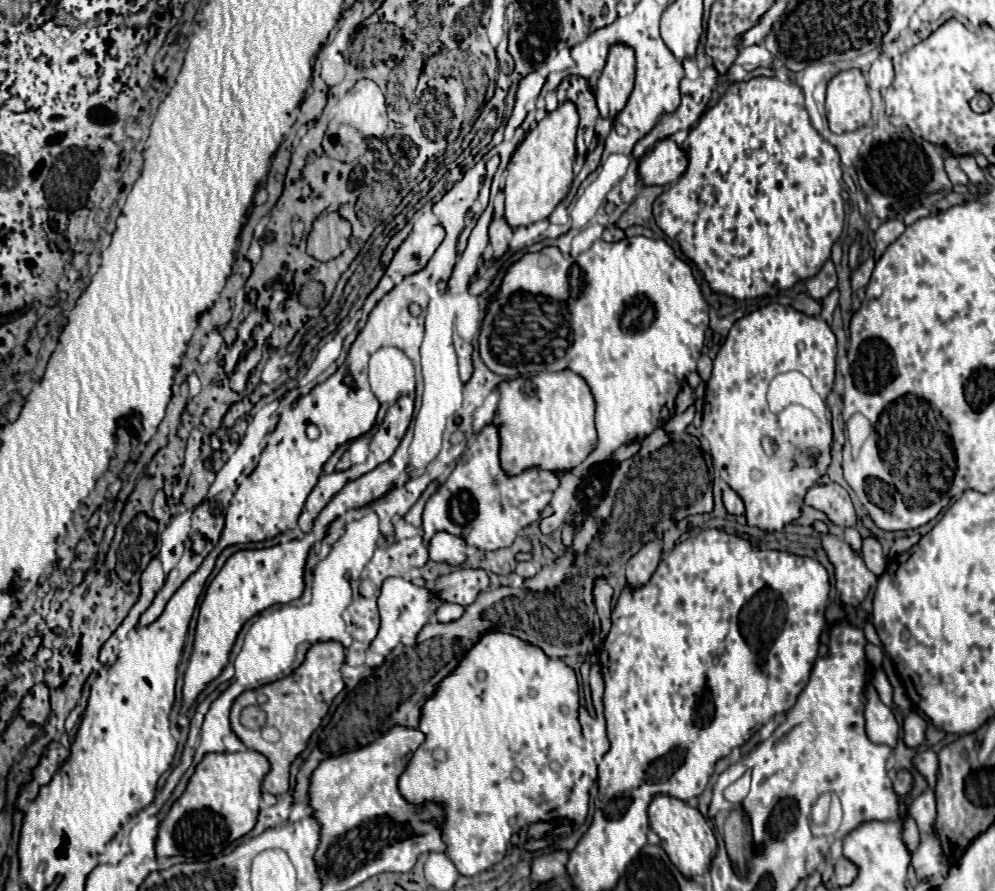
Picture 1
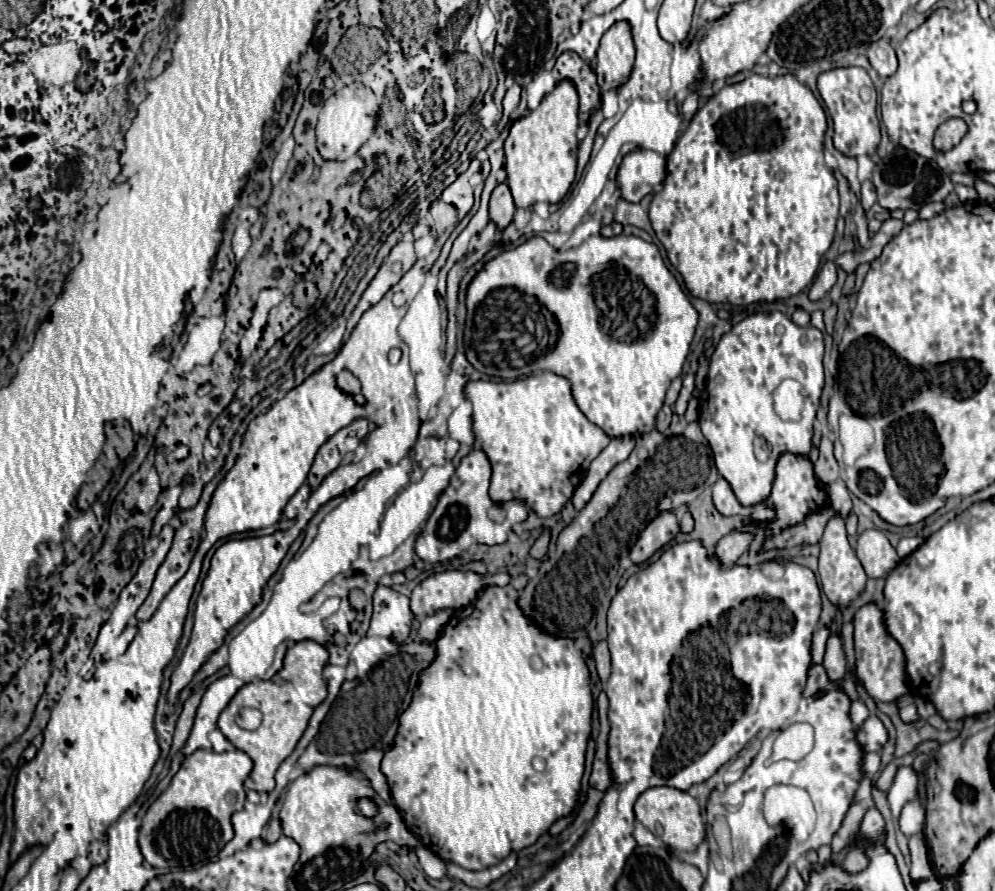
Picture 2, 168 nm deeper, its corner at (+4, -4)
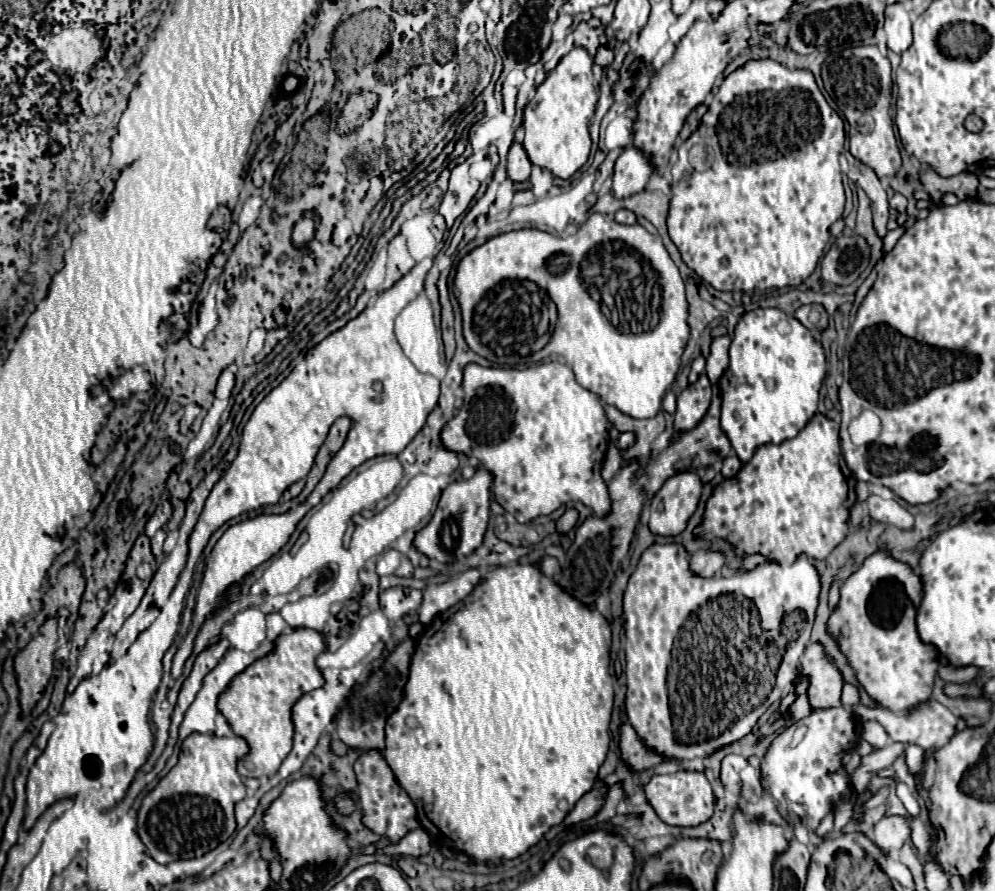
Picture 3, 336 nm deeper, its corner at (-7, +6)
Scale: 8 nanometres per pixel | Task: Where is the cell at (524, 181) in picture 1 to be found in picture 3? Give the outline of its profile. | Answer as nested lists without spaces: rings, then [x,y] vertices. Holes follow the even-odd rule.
[[[575,46],[537,86],[535,96],[527,102],[523,112],[523,126],[525,126],[523,146],[531,162],[551,170],[553,176],[559,176],[563,180],[571,178],[589,158],[591,148],[589,120],[595,114],[599,98],[597,88],[593,84],[591,68],[593,60],[589,52],[581,46]]]

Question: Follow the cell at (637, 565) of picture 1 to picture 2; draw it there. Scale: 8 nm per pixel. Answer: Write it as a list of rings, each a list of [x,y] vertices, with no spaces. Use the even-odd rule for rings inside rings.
[[[664,512],[664,516],[658,516],[648,524],[648,528],[640,534],[640,540],[632,546],[630,560],[634,564],[644,564],[650,560],[664,544],[668,544],[676,534],[680,532],[674,512]]]

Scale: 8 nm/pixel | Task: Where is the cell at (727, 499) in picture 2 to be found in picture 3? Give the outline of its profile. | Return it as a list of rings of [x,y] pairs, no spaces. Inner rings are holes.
[[[731,454],[731,456],[727,456],[727,458],[723,460],[721,474],[723,474],[725,478],[731,478],[731,476],[735,476],[735,474],[739,472],[739,468],[741,468],[741,460],[739,460],[735,454]]]

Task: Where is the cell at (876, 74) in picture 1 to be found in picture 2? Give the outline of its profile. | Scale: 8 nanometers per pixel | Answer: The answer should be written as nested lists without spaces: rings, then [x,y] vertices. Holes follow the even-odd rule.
[[[878,40],[876,44],[870,46],[868,50],[868,60],[870,60],[870,66],[878,72],[880,78],[888,78],[896,72],[896,54],[894,54],[894,48],[886,42],[886,40]]]

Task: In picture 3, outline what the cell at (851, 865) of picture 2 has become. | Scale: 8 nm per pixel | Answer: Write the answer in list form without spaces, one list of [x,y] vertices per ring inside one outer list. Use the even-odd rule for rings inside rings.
[[[883,816],[875,824],[873,842],[883,852],[889,852],[891,848],[901,848],[911,838],[911,822],[913,816]]]

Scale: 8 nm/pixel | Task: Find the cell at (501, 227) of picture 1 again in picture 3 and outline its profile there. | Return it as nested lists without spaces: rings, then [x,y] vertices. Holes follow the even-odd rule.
[[[513,142],[507,158],[507,176],[513,182],[523,182],[529,178],[529,174],[531,174],[531,162],[527,158],[527,152],[519,142]]]

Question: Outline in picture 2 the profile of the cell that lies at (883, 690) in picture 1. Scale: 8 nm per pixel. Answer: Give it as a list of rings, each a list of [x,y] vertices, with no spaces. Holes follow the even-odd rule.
[[[866,604],[856,612],[854,618],[854,650],[856,650],[856,670],[866,692],[880,702],[894,702],[898,696],[906,694],[904,682],[904,654],[902,648],[892,640],[882,622],[882,608],[876,604]]]

